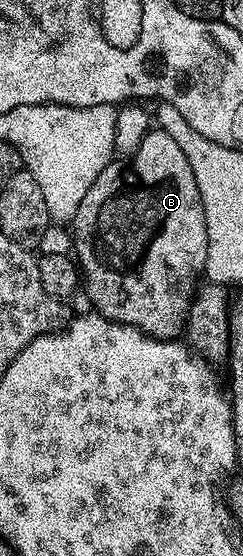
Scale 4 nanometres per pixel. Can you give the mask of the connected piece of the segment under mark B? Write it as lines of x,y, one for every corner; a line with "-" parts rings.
151,128
147,132
147,136
143,136
143,140
137,145
133,154
118,157
110,162
107,168
103,168
103,172
99,172
95,184
91,184
91,188
87,188
87,196
83,196
83,200
79,204
77,215
73,217
71,223
71,229
73,229
73,238
77,241
75,258
83,275
83,290
89,293
89,298
93,301
92,309
96,313
115,320
119,324
127,324
137,330
142,330
149,338
175,340
184,335
185,321
189,318
189,305
192,304
193,295
199,289
197,277
200,279
205,272
207,220
203,212
203,200
199,196
199,184
195,184
195,172
191,172
191,164
183,152
183,148
179,148
179,144
175,144
174,138
167,136
165,130

